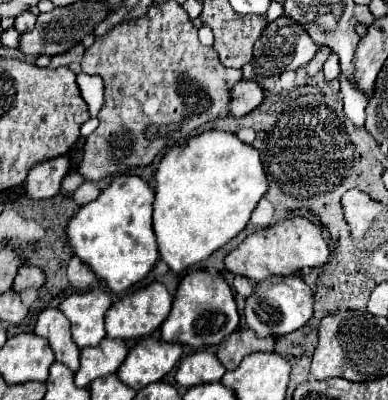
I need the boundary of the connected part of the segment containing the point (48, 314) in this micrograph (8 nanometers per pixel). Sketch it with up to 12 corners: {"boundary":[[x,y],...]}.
{"boundary":[[58,308],[38,314],[34,332],[50,342],[56,362],[78,370],[80,348]]}

